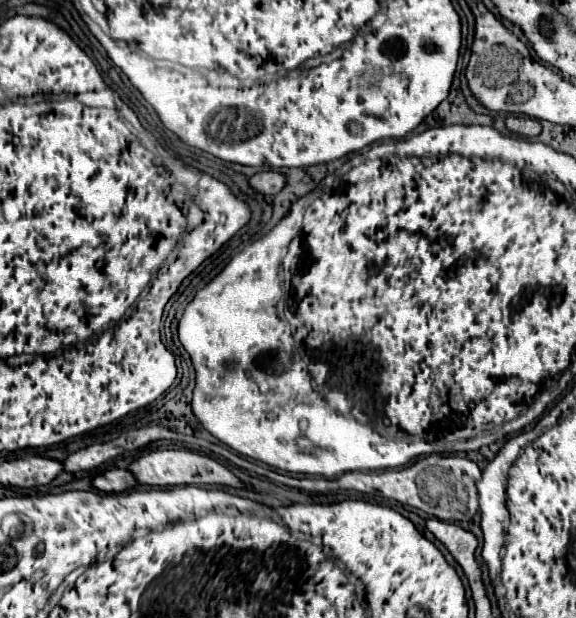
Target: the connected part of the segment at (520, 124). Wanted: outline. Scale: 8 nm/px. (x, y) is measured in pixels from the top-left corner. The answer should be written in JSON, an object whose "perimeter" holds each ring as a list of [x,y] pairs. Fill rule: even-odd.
{"perimeter":[[[509,115],[505,119],[507,127],[519,135],[525,135],[525,137],[537,137],[541,133],[541,123],[535,121],[535,119],[529,119],[529,117],[513,117]]]}

